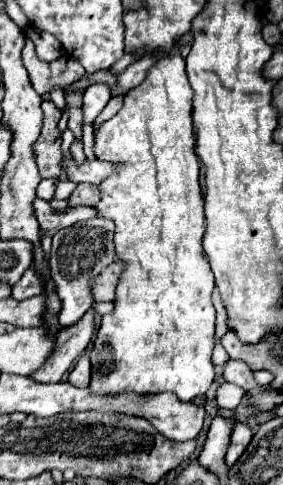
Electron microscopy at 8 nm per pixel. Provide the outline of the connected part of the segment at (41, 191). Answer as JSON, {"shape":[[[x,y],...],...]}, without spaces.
{"shape":[[[54,178],[42,180],[42,182],[38,184],[38,196],[44,198],[44,200],[52,200],[52,196],[54,196],[54,188],[56,188],[56,180],[54,180]]]}

